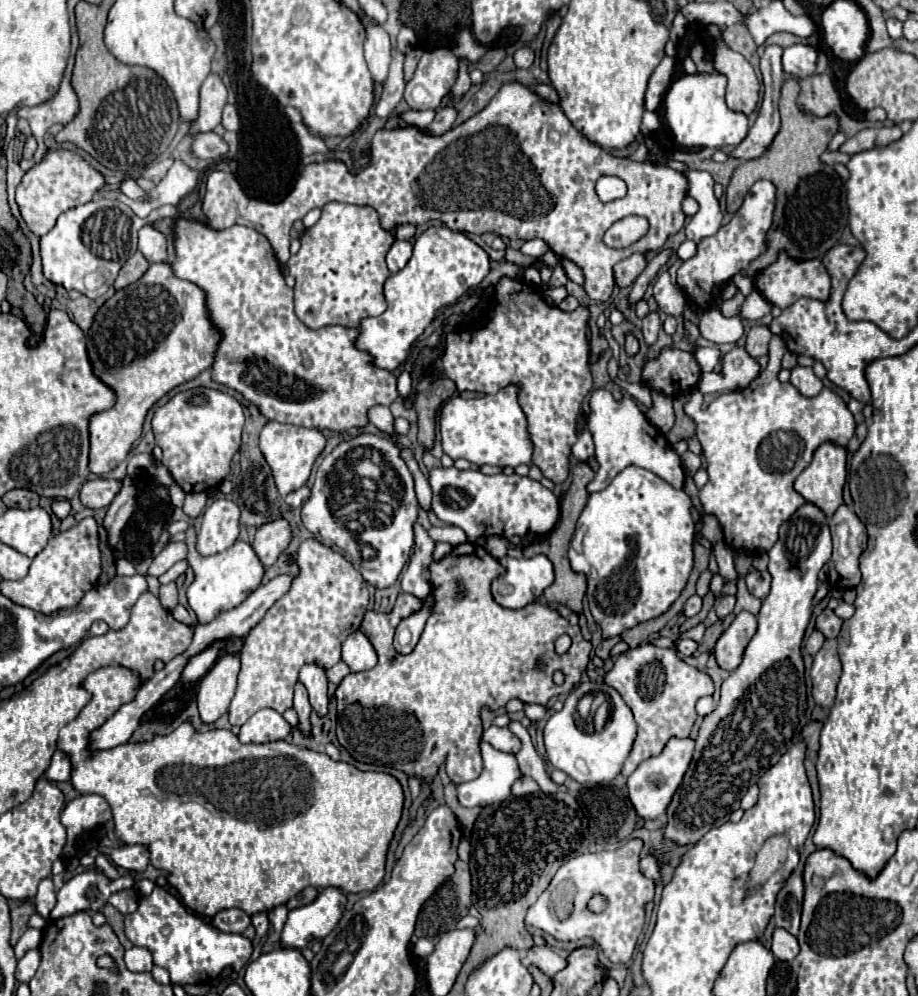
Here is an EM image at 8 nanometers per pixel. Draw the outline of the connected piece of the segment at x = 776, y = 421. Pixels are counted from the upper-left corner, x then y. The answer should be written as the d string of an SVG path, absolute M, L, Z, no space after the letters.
M774 335L770 341L770 361L768 367L746 387L740 391L724 393L710 403L708 409L698 407L698 393L692 393L686 403L686 415L696 423L696 437L702 445L702 455L706 459L706 471L710 475L708 483L700 489L700 501L706 513L718 517L724 541L732 549L746 549L752 553L766 553L778 539L778 529L784 521L792 517L792 513L804 505L804 497L800 497L794 489L794 479L810 465L814 451L822 441L834 441L838 445L846 445L854 435L854 417L848 411L846 403L832 389L824 387L816 397L802 395L792 383L780 383L780 359L784 355L784 341Z

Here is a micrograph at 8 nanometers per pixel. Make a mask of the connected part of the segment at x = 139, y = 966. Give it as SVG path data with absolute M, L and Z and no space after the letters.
M144 947L128 949L126 955L124 955L124 961L126 961L128 971L134 971L134 973L142 973L142 971L150 971L152 969L152 955Z

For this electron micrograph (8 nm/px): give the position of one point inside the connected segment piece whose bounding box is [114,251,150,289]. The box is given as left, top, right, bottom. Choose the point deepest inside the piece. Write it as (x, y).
(135, 267)

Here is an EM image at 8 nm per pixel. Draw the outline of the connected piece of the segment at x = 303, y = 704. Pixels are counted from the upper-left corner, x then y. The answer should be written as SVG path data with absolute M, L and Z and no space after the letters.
M296 683L296 689L294 689L294 709L298 713L298 731L304 735L304 737L312 737L312 727L310 727L310 713L312 713L312 707L308 703L308 693L306 693L306 687L302 683Z

